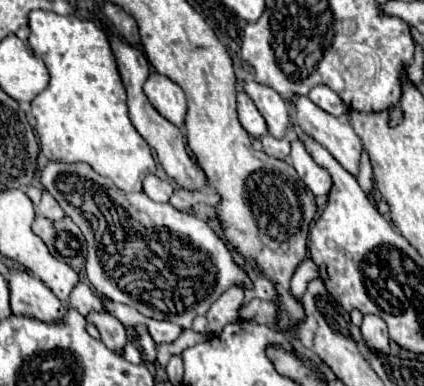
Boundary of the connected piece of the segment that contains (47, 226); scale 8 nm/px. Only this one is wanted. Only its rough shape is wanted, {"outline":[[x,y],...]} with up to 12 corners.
{"outline":[[37,216],[33,230],[43,238],[55,258],[63,256],[55,250],[57,230],[53,222]]}

